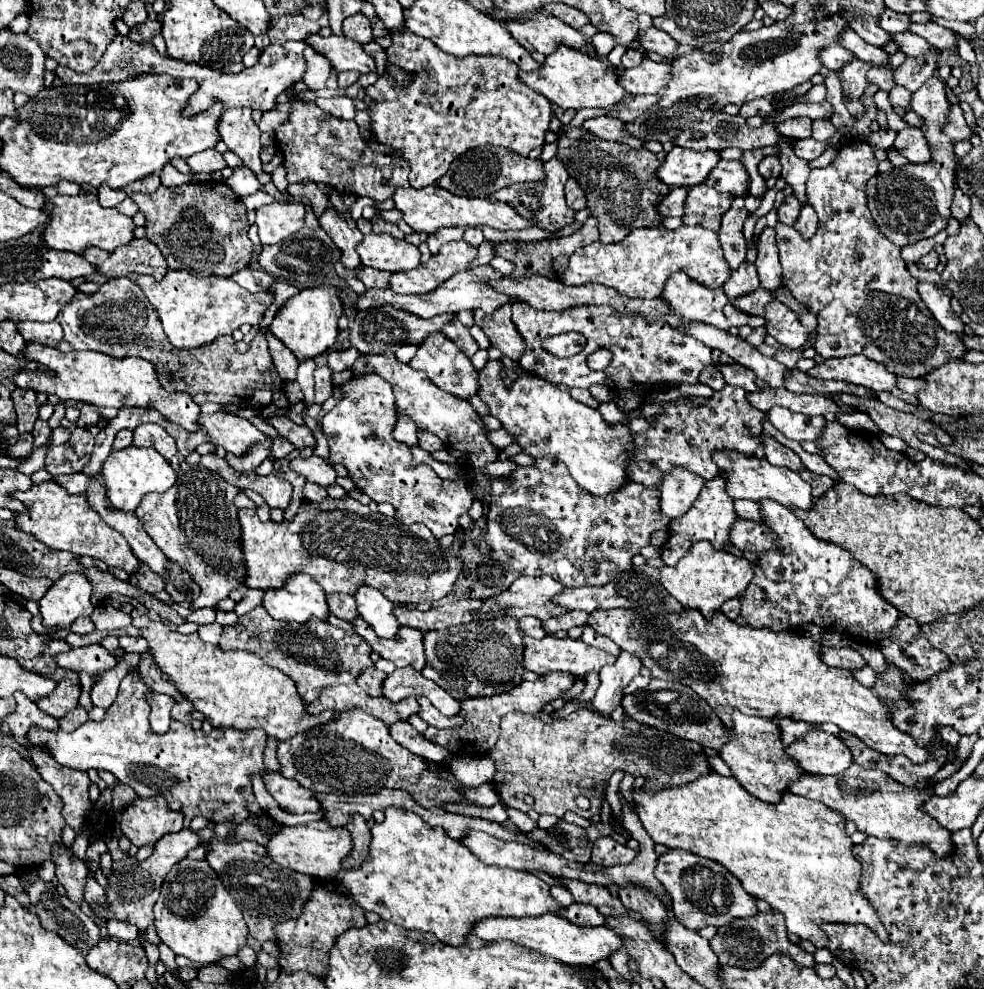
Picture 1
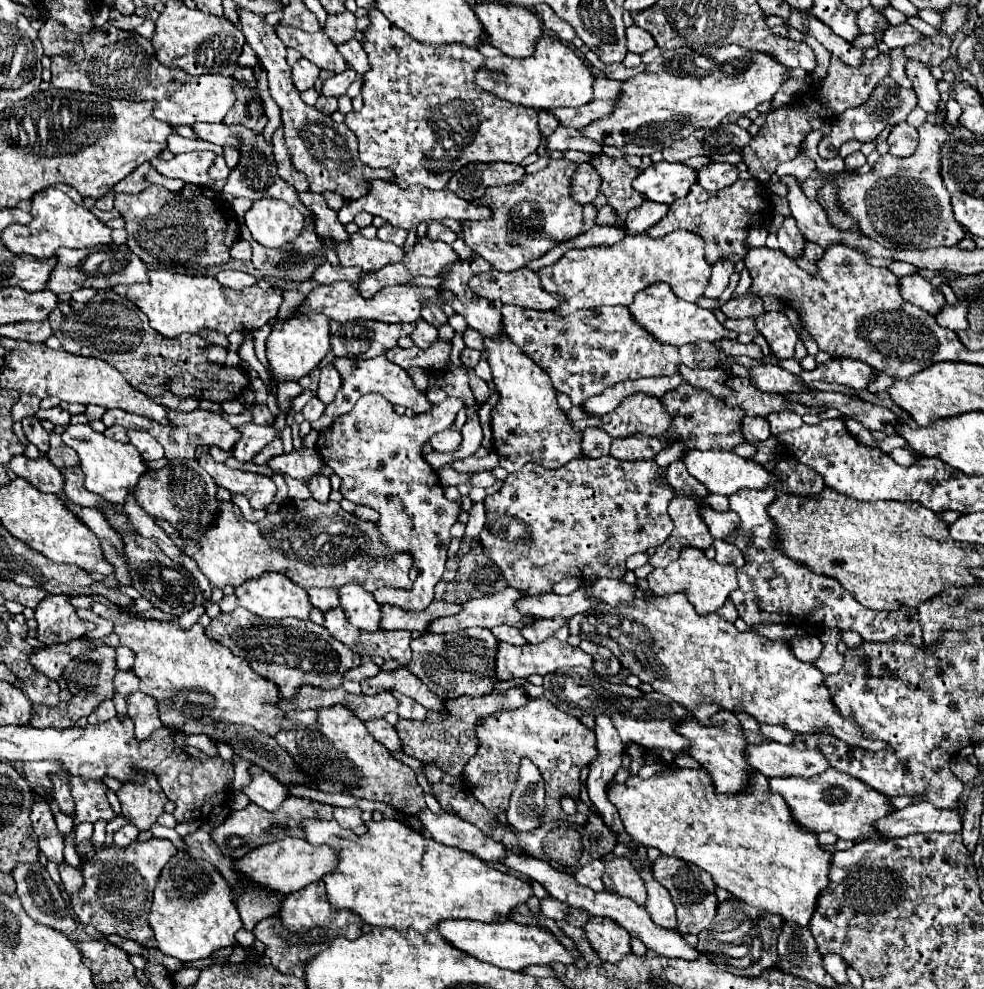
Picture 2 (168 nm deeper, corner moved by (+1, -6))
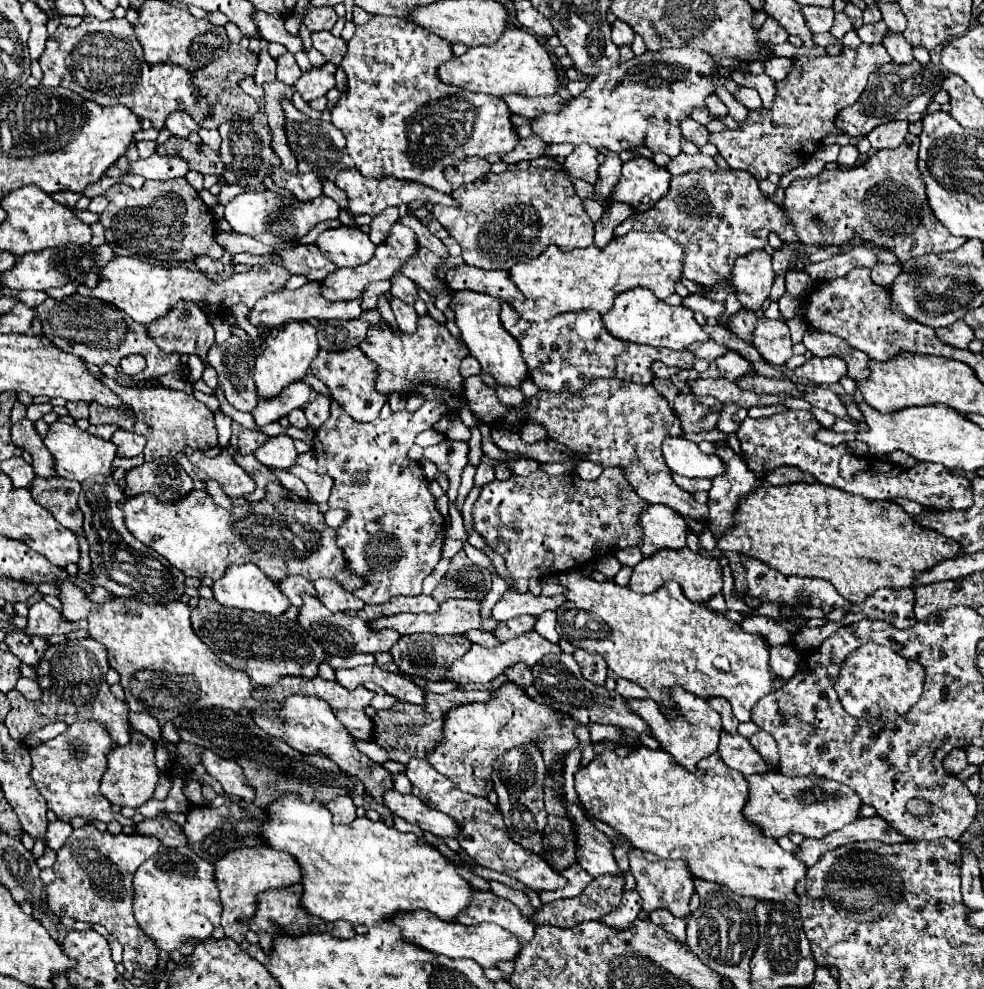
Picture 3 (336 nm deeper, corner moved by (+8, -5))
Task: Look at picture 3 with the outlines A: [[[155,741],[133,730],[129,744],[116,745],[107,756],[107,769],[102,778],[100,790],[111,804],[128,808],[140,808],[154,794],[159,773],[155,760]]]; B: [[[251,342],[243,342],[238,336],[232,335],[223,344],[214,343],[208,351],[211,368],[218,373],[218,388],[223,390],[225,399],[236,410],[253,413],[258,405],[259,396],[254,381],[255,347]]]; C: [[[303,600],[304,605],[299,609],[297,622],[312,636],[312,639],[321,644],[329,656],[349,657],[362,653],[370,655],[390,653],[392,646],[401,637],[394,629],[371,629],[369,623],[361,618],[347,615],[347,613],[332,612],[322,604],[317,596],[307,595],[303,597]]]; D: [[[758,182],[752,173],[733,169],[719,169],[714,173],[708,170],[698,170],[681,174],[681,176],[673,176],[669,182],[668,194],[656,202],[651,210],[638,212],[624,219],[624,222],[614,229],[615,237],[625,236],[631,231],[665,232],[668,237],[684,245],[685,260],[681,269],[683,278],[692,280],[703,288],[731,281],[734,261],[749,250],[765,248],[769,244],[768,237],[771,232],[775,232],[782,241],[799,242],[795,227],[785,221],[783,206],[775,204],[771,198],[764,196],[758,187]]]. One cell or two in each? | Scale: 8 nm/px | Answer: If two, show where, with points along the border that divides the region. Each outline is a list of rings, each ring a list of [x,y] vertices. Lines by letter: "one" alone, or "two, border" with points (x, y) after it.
A: one
B: one
C: one
D: one

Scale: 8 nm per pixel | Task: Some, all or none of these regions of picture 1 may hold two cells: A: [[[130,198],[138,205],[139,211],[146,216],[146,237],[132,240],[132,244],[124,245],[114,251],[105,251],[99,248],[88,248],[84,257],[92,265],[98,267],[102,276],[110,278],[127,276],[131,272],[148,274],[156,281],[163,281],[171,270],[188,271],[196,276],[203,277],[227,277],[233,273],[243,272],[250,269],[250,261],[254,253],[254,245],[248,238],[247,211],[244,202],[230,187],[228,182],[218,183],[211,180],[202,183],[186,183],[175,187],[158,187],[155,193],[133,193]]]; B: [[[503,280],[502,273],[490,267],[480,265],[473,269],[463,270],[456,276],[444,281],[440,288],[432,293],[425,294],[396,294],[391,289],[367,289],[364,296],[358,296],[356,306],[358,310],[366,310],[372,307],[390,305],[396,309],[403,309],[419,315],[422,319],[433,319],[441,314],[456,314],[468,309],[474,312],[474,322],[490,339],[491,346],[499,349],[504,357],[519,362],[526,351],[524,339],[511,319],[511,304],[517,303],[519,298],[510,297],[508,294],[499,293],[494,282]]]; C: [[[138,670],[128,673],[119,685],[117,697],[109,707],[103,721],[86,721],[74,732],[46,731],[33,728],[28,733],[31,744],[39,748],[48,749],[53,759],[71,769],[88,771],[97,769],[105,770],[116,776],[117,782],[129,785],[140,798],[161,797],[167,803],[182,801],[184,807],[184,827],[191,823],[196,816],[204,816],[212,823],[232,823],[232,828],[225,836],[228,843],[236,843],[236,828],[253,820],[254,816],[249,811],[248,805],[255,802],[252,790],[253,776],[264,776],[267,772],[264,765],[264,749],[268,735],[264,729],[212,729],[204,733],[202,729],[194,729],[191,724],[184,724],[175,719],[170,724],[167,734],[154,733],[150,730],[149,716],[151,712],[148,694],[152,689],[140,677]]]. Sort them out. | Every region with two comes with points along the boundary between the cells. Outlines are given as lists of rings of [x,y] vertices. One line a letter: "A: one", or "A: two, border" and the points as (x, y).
A: two, border (144, 238), (151, 240), (159, 248), (171, 269)
B: two, border (510, 304), (504, 304), (489, 314), (479, 308), (474, 312)
C: one

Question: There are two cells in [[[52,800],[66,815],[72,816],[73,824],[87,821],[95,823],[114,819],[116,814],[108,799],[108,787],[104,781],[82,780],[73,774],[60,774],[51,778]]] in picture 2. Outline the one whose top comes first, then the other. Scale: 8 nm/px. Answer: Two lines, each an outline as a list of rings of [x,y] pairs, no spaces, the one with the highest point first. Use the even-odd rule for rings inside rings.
[[[69,774],[55,775],[51,778],[52,782],[52,800],[59,804],[59,808],[66,815],[72,816],[74,802],[70,795],[70,786],[68,786]]]
[[[69,774],[68,786],[74,802],[72,811],[74,825],[77,826],[85,821],[93,824],[99,820],[109,822],[115,818],[116,814],[108,799],[108,787],[104,781],[82,780]]]

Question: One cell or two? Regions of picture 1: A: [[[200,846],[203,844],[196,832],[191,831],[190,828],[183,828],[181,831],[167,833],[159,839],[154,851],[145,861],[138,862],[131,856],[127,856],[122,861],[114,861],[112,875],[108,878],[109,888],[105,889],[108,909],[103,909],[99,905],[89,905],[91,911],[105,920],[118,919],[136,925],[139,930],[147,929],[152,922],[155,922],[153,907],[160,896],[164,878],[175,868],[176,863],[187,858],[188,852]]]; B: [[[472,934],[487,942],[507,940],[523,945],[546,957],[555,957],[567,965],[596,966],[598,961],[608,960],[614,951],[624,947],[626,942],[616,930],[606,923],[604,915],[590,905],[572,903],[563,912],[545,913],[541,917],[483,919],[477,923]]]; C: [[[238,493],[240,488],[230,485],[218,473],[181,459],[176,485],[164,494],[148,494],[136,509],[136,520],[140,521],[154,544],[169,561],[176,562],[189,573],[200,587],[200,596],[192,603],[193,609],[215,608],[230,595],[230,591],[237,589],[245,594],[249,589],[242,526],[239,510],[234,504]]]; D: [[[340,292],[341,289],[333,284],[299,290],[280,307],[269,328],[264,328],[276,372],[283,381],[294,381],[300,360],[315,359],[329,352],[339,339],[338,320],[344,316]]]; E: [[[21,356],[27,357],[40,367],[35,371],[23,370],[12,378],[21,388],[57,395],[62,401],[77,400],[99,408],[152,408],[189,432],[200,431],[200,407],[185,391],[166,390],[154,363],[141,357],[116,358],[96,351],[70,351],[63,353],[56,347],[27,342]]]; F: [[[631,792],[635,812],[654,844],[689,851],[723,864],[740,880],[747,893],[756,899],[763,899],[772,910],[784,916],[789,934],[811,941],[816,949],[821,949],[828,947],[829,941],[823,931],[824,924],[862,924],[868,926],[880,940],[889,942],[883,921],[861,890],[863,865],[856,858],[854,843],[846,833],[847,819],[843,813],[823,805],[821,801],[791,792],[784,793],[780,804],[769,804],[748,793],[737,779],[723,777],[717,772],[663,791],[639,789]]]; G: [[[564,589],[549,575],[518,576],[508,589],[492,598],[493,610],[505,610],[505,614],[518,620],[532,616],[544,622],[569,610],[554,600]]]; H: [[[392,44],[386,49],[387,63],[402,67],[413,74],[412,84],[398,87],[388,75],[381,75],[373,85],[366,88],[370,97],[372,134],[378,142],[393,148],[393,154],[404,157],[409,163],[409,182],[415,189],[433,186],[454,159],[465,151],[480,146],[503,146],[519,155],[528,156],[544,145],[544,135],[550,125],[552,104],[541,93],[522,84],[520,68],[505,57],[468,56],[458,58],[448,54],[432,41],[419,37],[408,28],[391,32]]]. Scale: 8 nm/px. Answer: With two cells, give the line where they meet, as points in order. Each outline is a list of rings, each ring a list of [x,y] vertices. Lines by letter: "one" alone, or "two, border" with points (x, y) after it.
A: one
B: two, border (556, 914), (563, 915), (573, 924), (580, 926), (606, 923)
C: one
D: two, border (269, 328), (283, 344), (299, 360)
E: one
F: one
G: one
H: one

